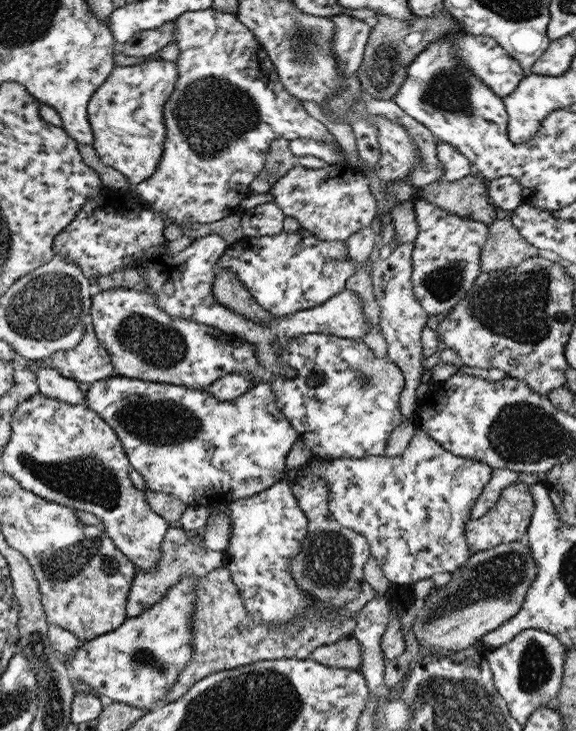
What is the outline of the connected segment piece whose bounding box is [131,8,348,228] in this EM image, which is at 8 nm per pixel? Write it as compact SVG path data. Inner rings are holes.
M212 8L185 12L176 19L174 42L176 42L176 46L178 46L178 50L180 50L178 51L178 59L175 60L178 78L176 79L176 83L174 83L174 91L170 93L170 97L168 97L168 101L166 101L166 105L164 105L166 139L162 159L160 160L159 168L154 172L153 176L150 176L148 181L131 187L131 190L133 190L154 213L162 212L169 217L170 220L166 222L166 224L180 225L187 228L188 226L197 226L200 223L210 224L211 222L216 222L216 220L222 220L228 217L231 211L234 208L238 208L246 197L251 196L252 192L249 186L259 176L259 173L262 172L270 144L276 139L285 139L286 141L311 139L321 144L332 144L337 149L337 156L342 157L340 163L348 166L346 157L344 157L345 151L343 147L335 140L335 137L330 133L328 127L316 118L312 118L304 109L304 106L302 106L301 100L296 98L296 96L292 96L292 94L284 88L284 84L280 82L280 76L278 76L278 72L276 72L268 53L262 48L260 42L256 40L254 33L252 33L244 23L240 22L238 17L231 13Z

